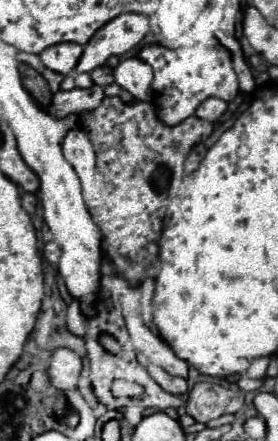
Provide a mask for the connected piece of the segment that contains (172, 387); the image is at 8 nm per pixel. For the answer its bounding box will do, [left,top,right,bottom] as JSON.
[147,365,187,395]

